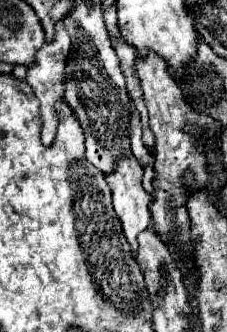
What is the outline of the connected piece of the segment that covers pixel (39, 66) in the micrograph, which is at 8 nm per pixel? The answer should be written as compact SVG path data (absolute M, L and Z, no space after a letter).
M58 21L58 25L54 25L54 41L46 41L42 45L42 49L38 49L36 57L34 57L34 65L28 65L28 75L26 81L32 87L34 95L40 101L40 115L42 115L42 143L44 145L52 145L54 141L54 133L56 133L56 125L58 119L54 117L54 105L56 101L62 101L64 97L64 65L66 65L66 57L70 53L70 37L64 29L64 25Z

